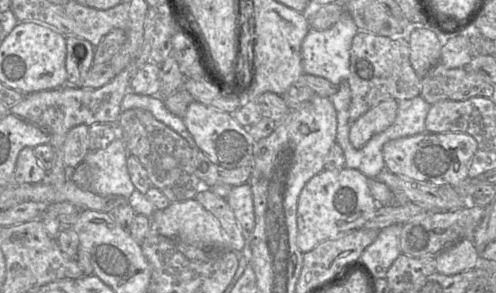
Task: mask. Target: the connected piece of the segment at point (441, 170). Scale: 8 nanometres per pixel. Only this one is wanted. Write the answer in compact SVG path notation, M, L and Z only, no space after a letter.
M424 132L387 142L383 146L383 159L385 169L399 177L440 186L460 186L469 178L469 164L477 147L476 140L465 133Z

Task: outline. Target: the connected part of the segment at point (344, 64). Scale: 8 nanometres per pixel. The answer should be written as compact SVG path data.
M348 12L327 30L310 28L301 46L302 66L307 74L323 77L335 85L345 82L349 76L350 49L354 36L359 32Z

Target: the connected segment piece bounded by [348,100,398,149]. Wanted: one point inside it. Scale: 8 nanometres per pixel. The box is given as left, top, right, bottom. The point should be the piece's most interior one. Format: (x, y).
(377, 119)

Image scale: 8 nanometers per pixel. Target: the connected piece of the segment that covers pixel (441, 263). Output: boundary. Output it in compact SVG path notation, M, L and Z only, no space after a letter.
M463 239L436 255L436 272L455 275L477 267L480 254L471 239Z

